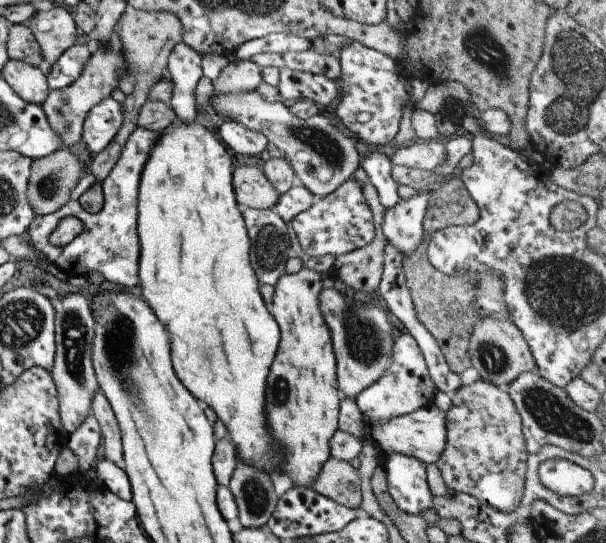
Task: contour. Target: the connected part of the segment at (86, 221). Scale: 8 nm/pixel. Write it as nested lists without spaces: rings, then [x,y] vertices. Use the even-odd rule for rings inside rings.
[[[137,127],[126,142],[125,148],[111,169],[109,176],[101,182],[96,182],[91,172],[80,178],[75,190],[72,190],[70,199],[59,210],[46,215],[35,215],[27,232],[32,246],[47,257],[51,262],[57,263],[59,268],[68,276],[72,274],[85,276],[87,272],[98,270],[106,280],[112,284],[121,284],[133,288],[139,284],[140,240],[138,237],[138,196],[140,178],[143,167],[146,165],[150,152],[162,136],[160,131]],[[95,183],[100,183],[104,194],[104,205],[98,214],[90,214],[79,203],[79,198]],[[75,216],[83,223],[81,232],[63,247],[51,245],[49,236],[63,218]]]

